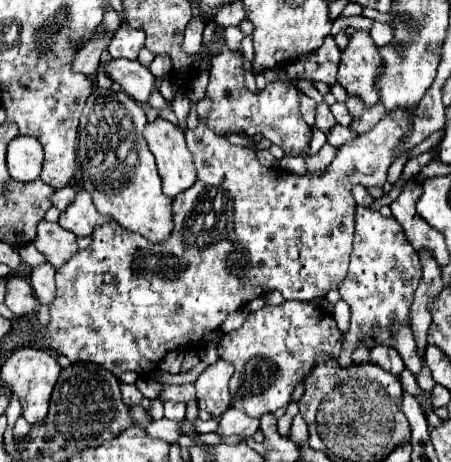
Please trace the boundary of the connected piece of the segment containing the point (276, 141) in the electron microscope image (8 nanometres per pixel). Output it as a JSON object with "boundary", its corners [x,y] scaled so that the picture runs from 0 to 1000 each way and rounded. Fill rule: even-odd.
{"boundary":[[[481,54],[477,76],[490,93],[490,110],[468,123],[468,171],[459,184],[459,206],[472,214],[468,249],[459,253],[459,271],[481,279],[481,288],[503,292],[543,284],[557,297],[583,292],[605,314],[619,314],[641,335],[681,335],[681,318],[690,305],[690,275],[667,258],[663,223],[676,206],[659,188],[610,175],[596,180],[588,193],[561,201],[543,188],[543,149],[539,149],[539,110],[512,110],[499,89],[499,58]]]}

